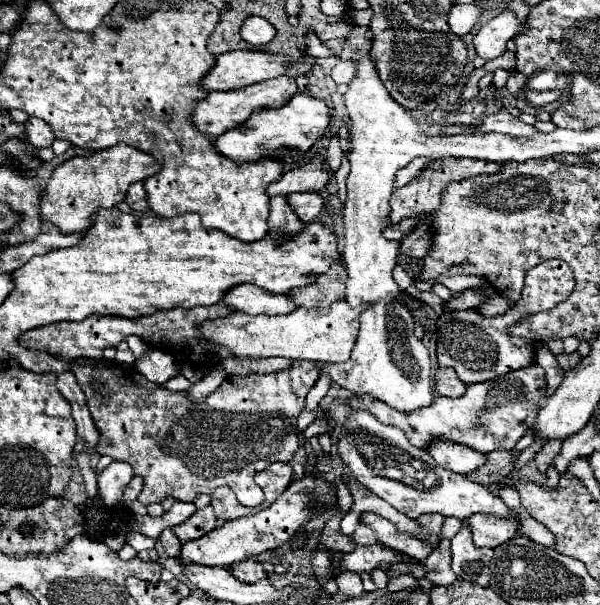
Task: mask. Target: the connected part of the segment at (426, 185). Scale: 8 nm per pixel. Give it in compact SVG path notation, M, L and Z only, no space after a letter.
M441 158L431 162L429 168L425 168L421 172L421 176L417 176L415 180L411 180L407 186L393 190L391 198L391 224L401 222L403 218L417 218L417 216L431 216L439 204L441 204L441 192L449 182L459 182L459 180L467 180L471 176L479 176L479 174L495 174L503 170L503 164L495 164L495 162L485 162L485 160L473 160L473 158Z

